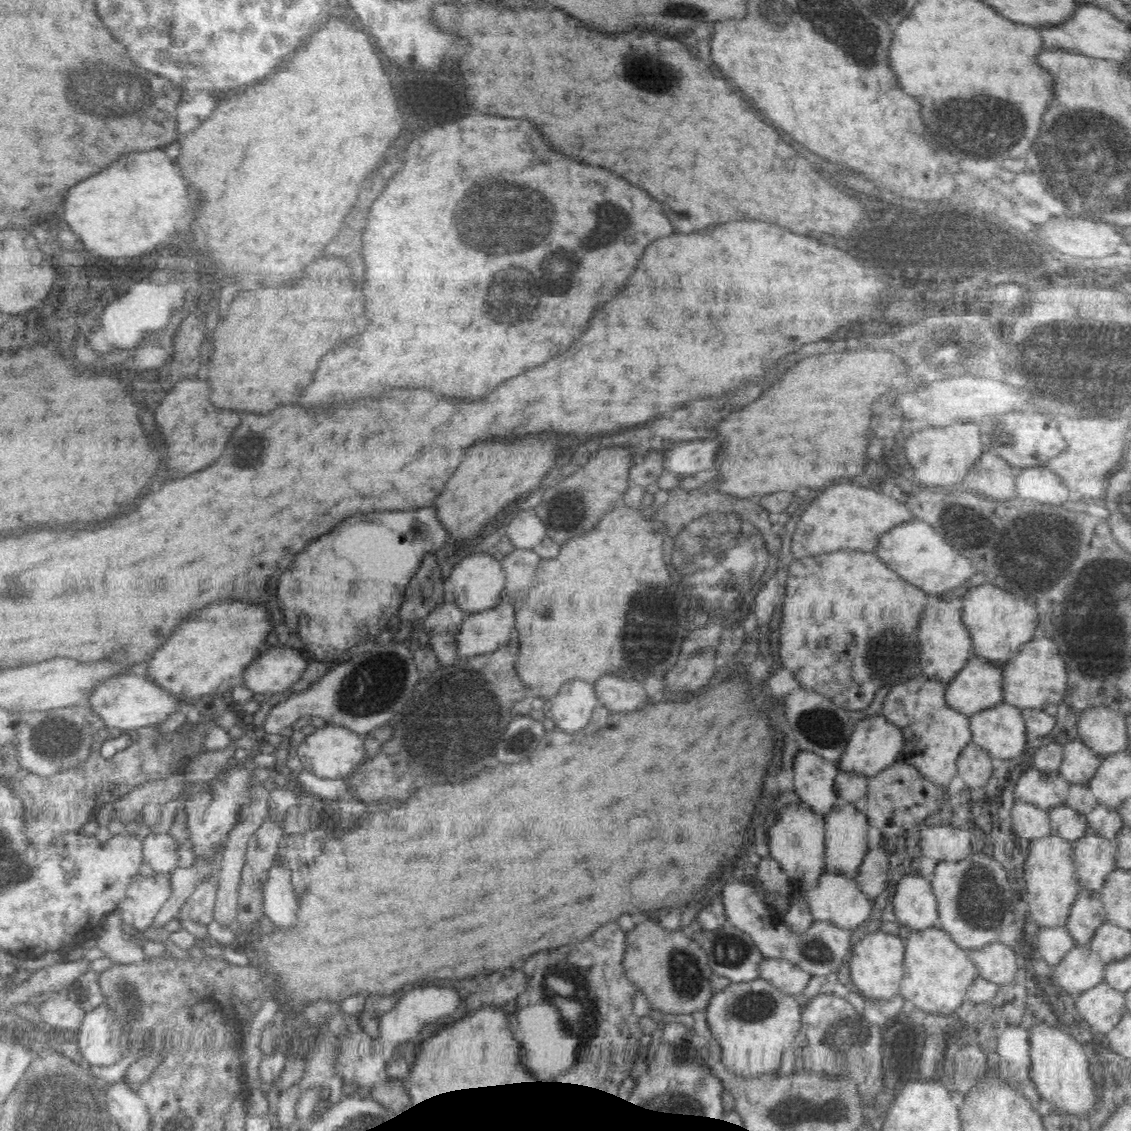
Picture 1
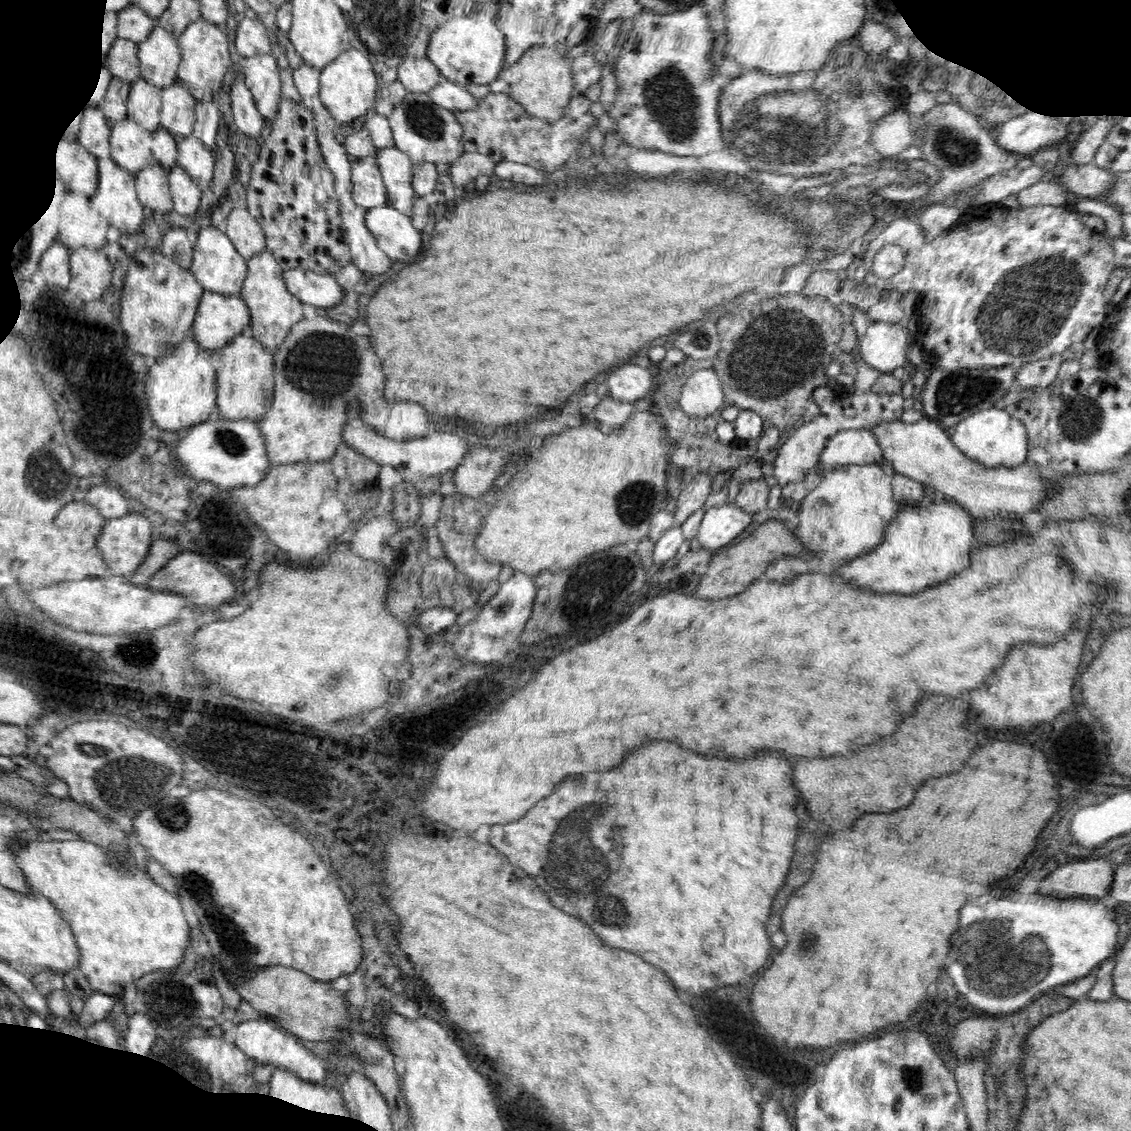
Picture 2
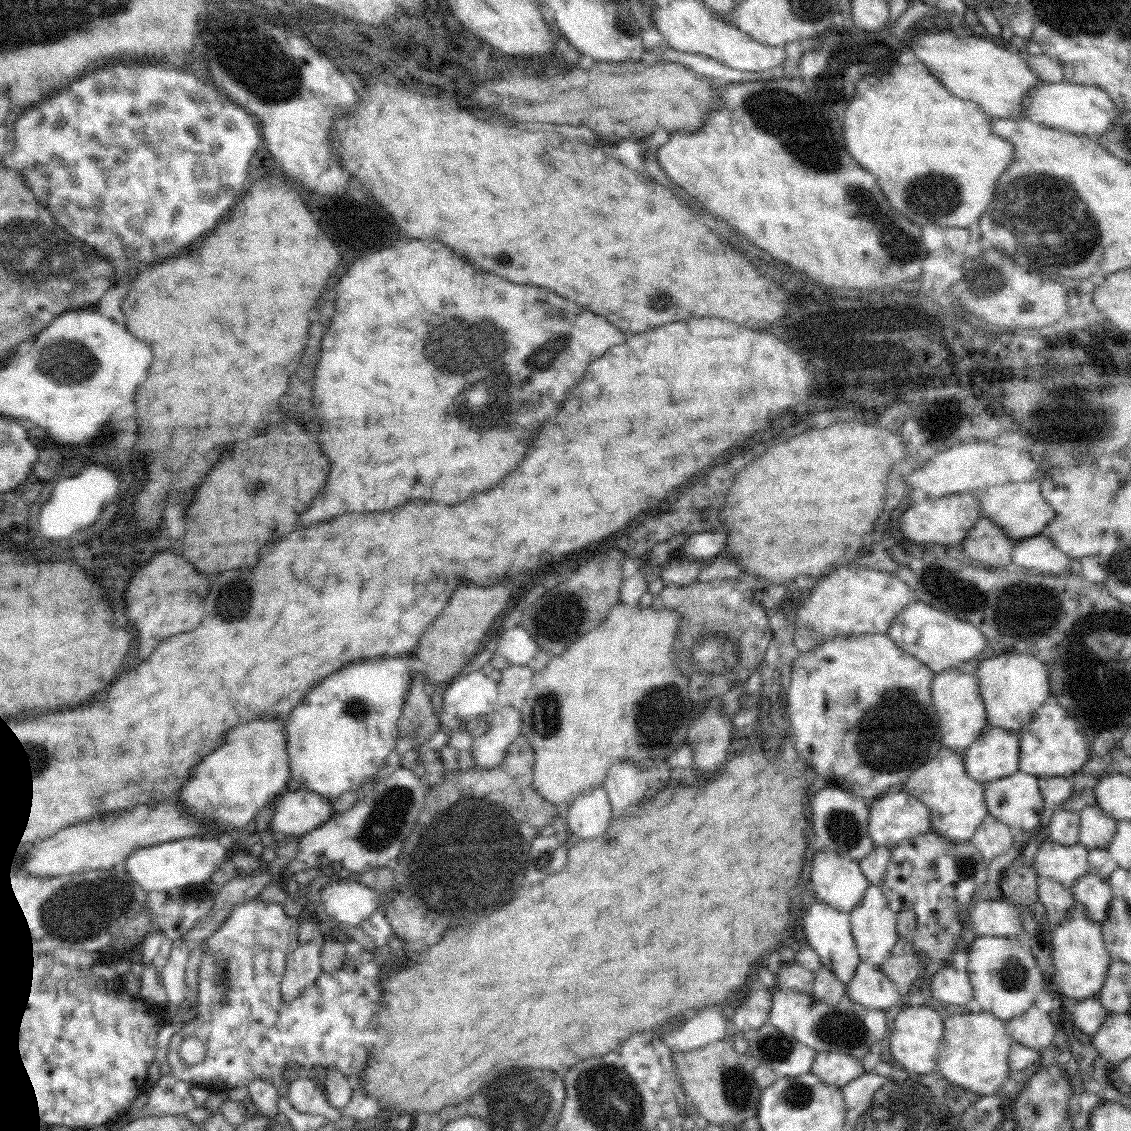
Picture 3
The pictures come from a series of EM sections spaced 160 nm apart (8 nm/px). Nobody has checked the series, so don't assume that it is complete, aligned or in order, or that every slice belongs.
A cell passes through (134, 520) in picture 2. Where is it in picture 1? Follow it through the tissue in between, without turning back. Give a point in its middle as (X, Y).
(1024, 441)

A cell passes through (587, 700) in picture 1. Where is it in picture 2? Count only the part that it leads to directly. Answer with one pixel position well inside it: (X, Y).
(629, 385)

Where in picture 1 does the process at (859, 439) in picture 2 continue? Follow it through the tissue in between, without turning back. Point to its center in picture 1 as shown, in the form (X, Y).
(281, 668)

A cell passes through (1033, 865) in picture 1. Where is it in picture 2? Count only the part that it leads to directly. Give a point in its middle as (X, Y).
(204, 54)

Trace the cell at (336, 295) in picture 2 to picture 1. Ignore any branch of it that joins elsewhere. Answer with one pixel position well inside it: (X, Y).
(876, 743)

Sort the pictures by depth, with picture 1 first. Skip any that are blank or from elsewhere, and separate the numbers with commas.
1, 3, 2

